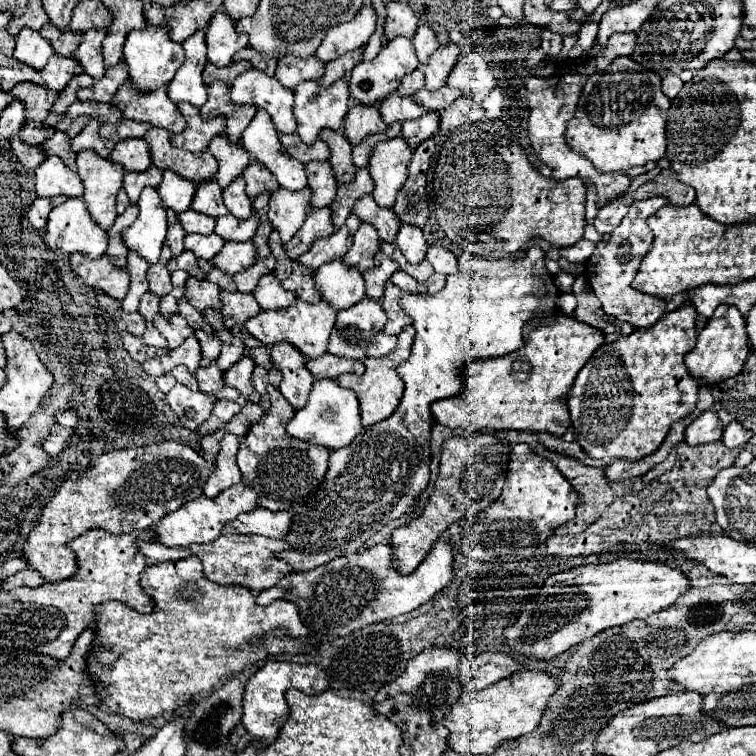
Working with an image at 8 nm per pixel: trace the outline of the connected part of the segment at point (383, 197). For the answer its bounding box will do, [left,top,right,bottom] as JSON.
[368,137,412,207]

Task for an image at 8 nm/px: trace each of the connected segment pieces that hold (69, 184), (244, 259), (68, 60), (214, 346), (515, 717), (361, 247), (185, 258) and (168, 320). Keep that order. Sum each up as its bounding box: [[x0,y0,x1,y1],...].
[[36,155,84,197],[212,241,256,275],[40,55,80,91],[194,331,220,365],[444,669,558,755],[344,223,380,273],[168,251,206,279],[154,313,194,349]]

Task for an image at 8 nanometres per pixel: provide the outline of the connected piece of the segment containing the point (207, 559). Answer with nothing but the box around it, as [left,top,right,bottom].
[138,535,292,593]

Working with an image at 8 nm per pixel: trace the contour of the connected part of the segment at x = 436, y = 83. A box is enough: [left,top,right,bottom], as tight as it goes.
[422,43,460,91]

